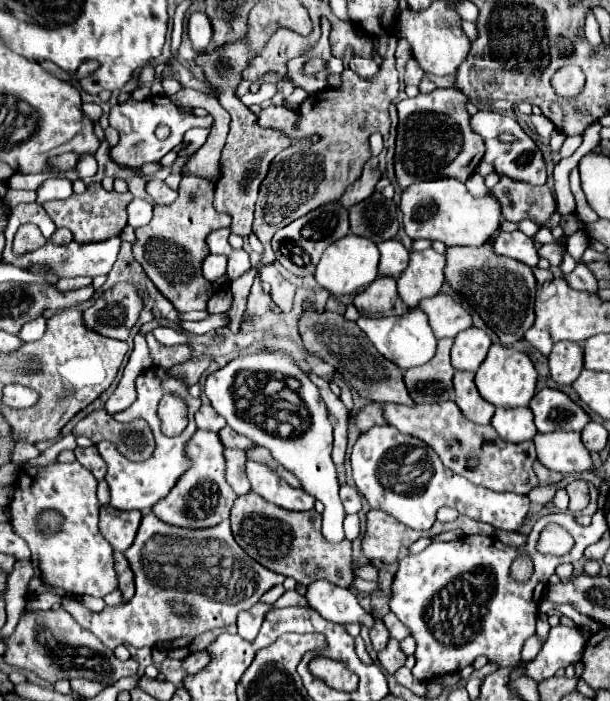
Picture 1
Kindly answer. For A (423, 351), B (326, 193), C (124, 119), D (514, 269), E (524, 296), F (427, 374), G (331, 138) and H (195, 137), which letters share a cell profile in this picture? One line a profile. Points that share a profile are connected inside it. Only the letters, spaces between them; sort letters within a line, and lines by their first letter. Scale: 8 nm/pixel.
A
B G
C
D E
F
H

